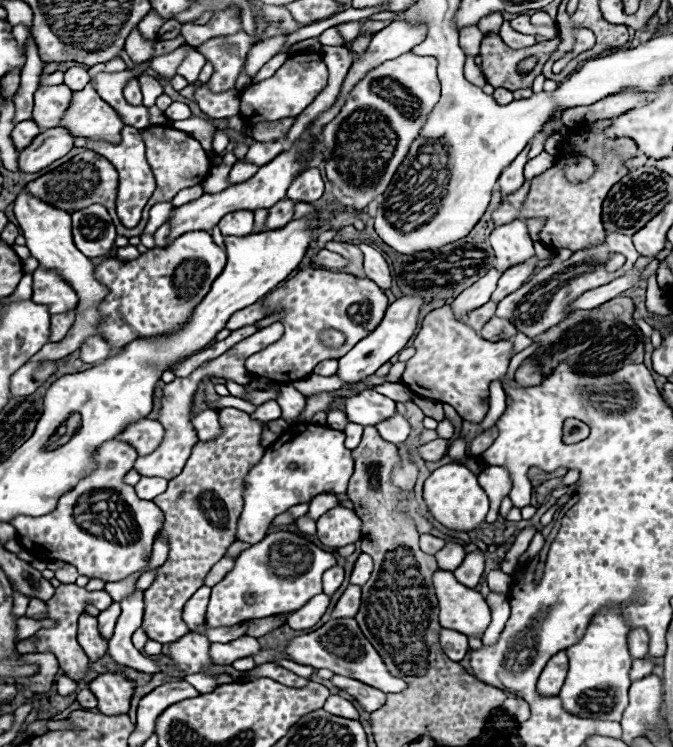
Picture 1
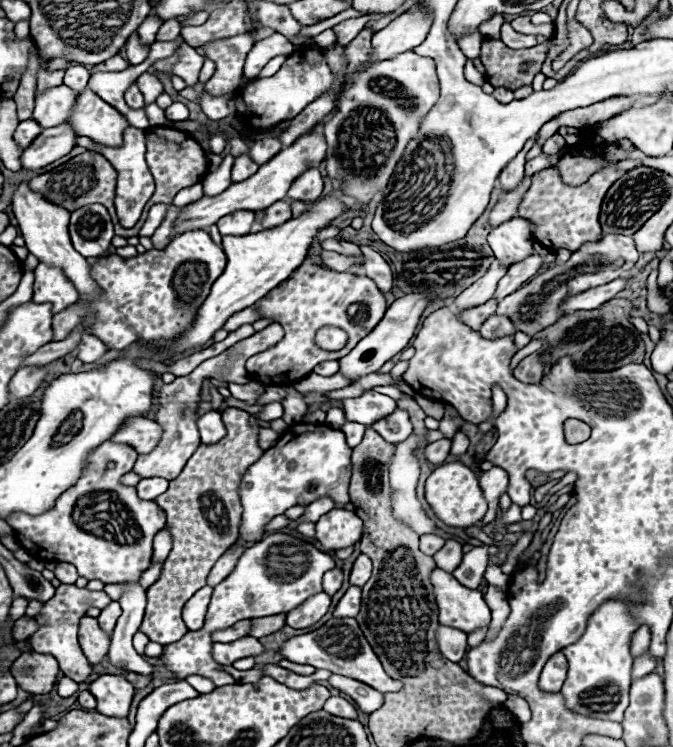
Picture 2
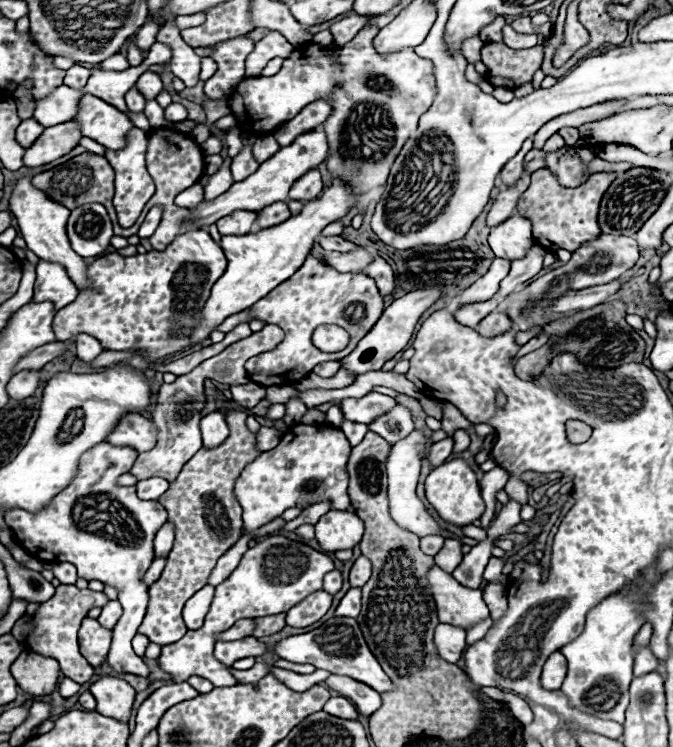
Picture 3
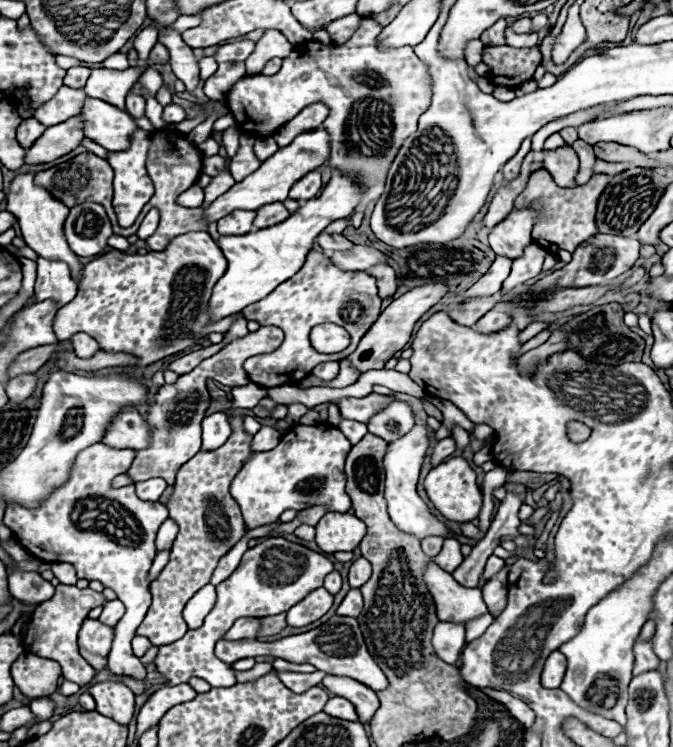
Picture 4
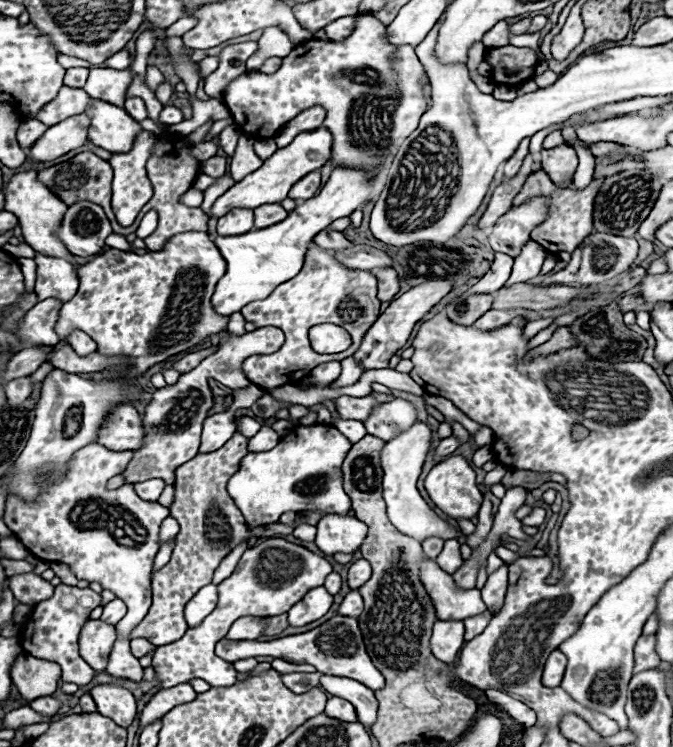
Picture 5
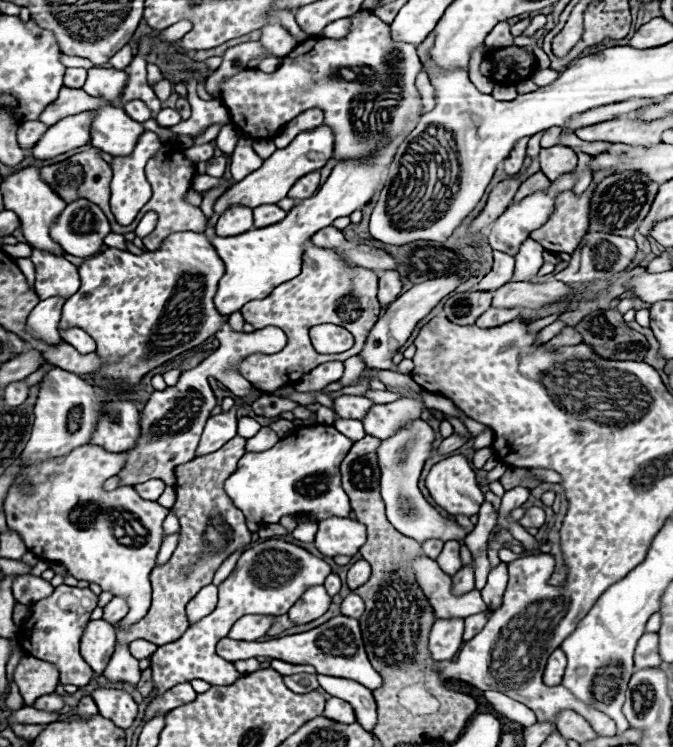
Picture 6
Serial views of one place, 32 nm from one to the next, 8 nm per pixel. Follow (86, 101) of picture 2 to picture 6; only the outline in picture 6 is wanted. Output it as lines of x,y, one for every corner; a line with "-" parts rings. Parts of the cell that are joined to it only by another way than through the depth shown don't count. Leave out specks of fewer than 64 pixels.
100,106
92,122
90,144
110,156
126,156
134,150
134,142
138,142
144,132
144,126
132,120
122,108

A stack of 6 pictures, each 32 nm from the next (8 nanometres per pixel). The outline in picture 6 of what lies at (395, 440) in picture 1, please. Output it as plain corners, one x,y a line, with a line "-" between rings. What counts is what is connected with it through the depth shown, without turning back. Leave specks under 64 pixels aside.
402,398
390,404
374,404
362,418
362,424
368,434
376,438
388,438
402,424
410,424
410,420
420,418
420,414
422,414
420,400

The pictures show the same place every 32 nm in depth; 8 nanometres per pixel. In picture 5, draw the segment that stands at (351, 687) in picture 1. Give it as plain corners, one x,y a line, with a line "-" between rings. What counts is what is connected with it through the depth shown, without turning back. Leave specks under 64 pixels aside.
320,676
320,686
332,696
346,698
356,708
358,722
364,728
370,728
374,724
378,702
376,702
376,696
370,688
362,686
356,680
340,678
340,676

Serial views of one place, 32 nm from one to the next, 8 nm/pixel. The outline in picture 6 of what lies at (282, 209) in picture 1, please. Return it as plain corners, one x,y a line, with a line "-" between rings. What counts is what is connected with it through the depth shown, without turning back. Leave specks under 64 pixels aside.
276,204
274,206
258,206
258,210
254,210
254,228
264,228
270,224
276,224
284,216
286,216
286,212
280,210

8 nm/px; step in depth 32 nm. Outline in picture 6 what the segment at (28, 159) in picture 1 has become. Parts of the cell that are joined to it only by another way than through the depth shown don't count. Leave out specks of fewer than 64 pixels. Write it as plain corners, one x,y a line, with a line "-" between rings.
94,110
62,118
54,126
50,126
46,134
38,140
38,144
32,148
34,156
38,160
48,160
72,148
88,144
90,142
90,122
94,122

